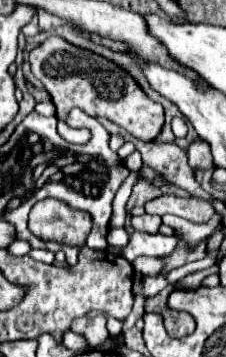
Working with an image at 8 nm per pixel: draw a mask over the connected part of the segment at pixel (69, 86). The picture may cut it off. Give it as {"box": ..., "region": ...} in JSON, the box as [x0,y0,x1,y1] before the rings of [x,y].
{"box":[30,37,164,141],"region":[[[50,37],[42,45],[38,45],[38,47],[34,47],[30,51],[30,65],[32,65],[34,77],[40,79],[44,89],[50,93],[50,97],[52,97],[56,109],[58,109],[56,115],[58,115],[62,125],[64,125],[64,119],[66,119],[68,111],[72,107],[80,107],[82,111],[90,113],[92,117],[108,117],[108,119],[112,119],[114,123],[124,127],[132,137],[142,139],[142,141],[154,141],[162,133],[162,127],[164,127],[164,109],[162,109],[162,105],[150,101],[148,95],[136,85],[136,81],[128,73],[124,73],[114,63],[102,59],[100,55],[94,55],[94,53],[84,51],[80,47],[74,47],[74,45],[66,43],[60,37]]]}

